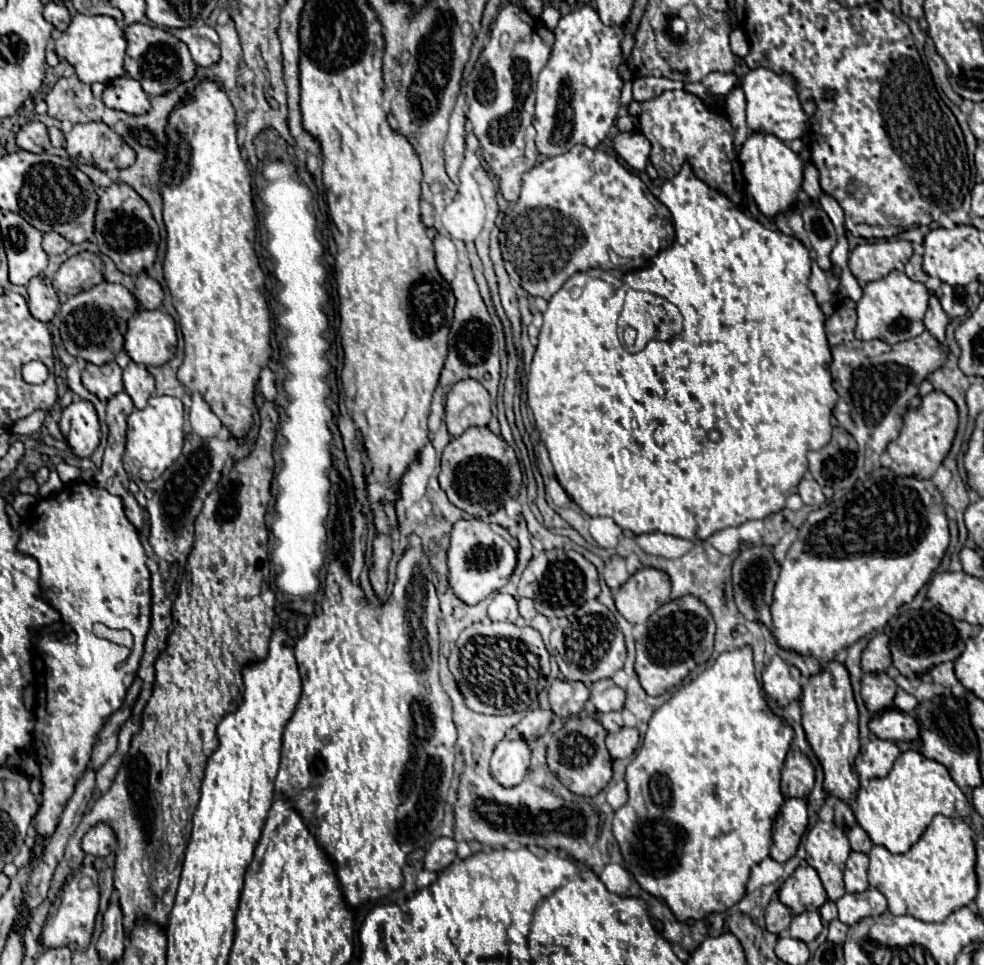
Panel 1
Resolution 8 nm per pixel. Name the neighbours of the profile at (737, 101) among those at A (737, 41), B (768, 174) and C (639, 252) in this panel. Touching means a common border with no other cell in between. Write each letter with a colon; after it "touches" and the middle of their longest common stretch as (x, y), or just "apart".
A: apart
B: touches (744, 140)
C: apart

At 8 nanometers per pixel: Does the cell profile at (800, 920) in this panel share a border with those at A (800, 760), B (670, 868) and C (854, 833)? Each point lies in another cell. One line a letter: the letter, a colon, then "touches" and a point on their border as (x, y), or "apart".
A: apart
B: apart
C: apart

